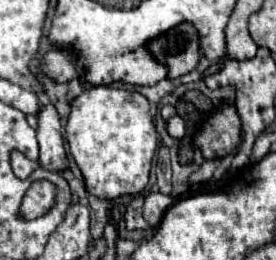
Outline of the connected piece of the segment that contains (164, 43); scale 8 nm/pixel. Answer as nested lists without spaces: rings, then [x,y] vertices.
[[[180,23],[156,39],[146,43],[146,49],[158,63],[168,67],[168,79],[178,79],[200,63],[200,35],[192,23]]]

